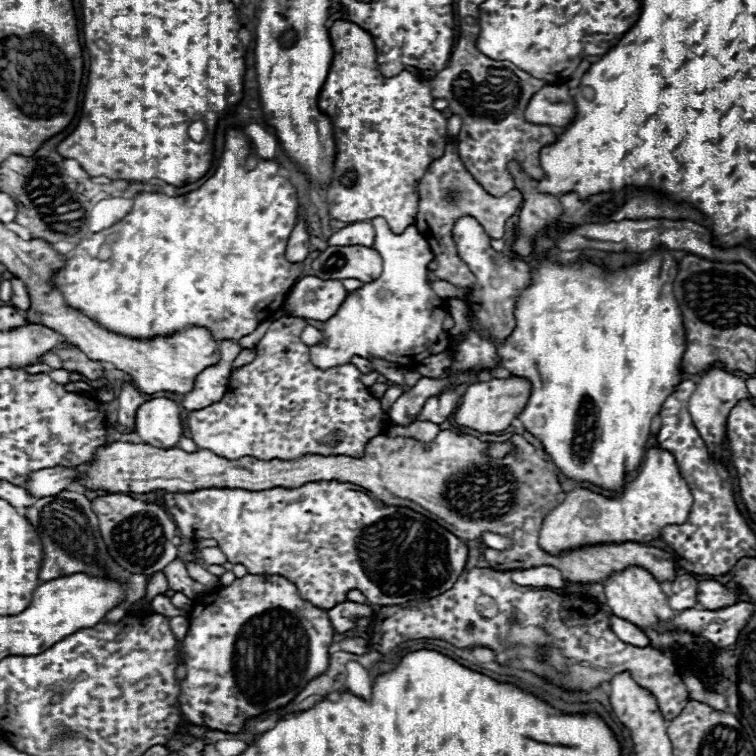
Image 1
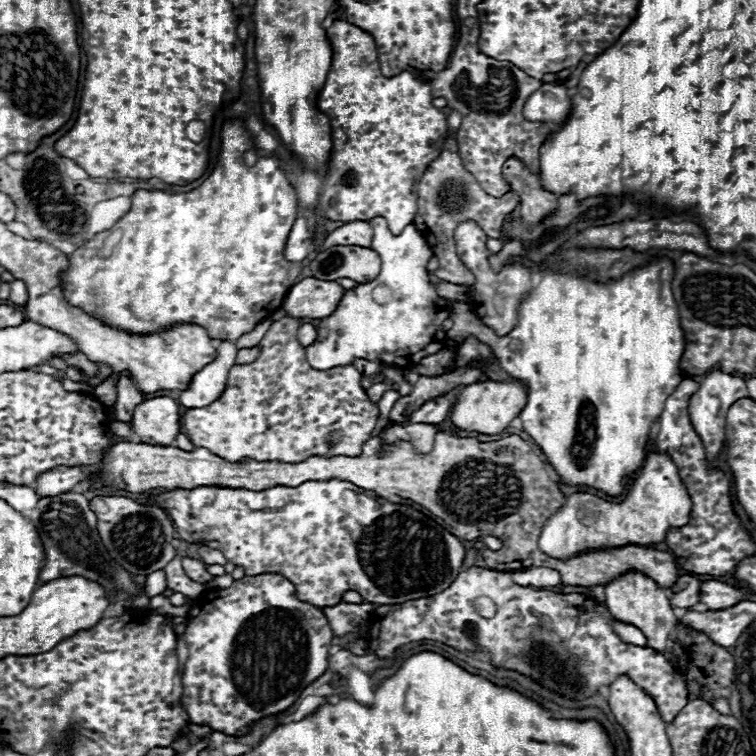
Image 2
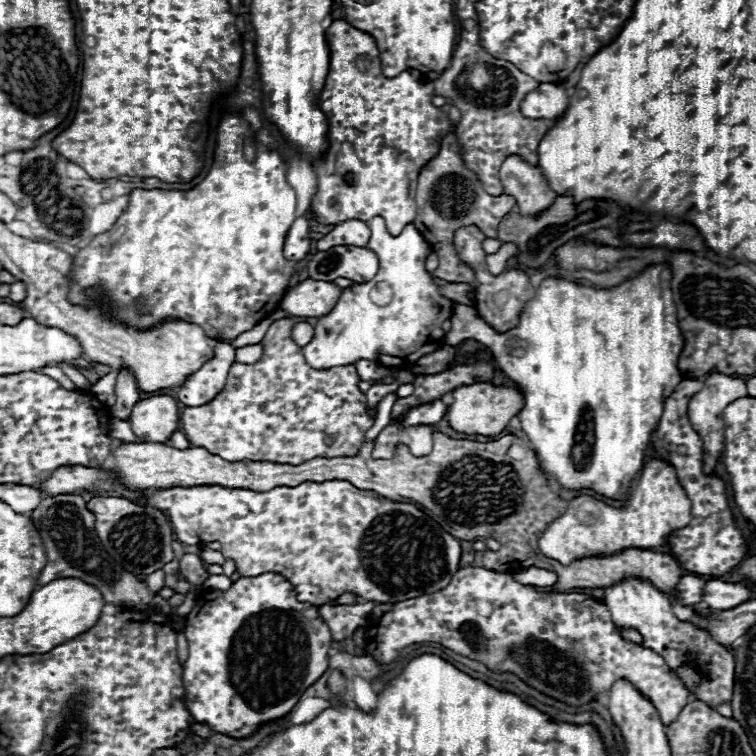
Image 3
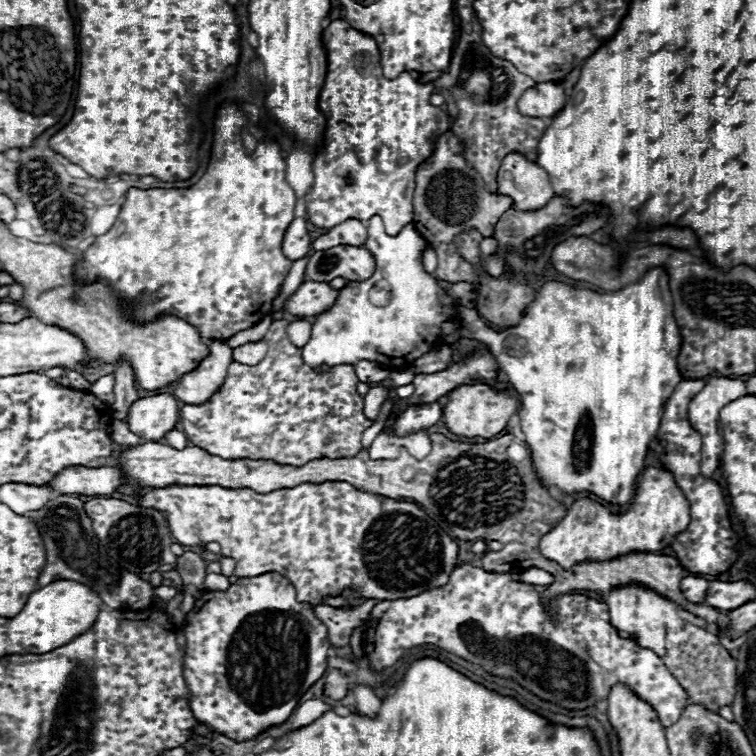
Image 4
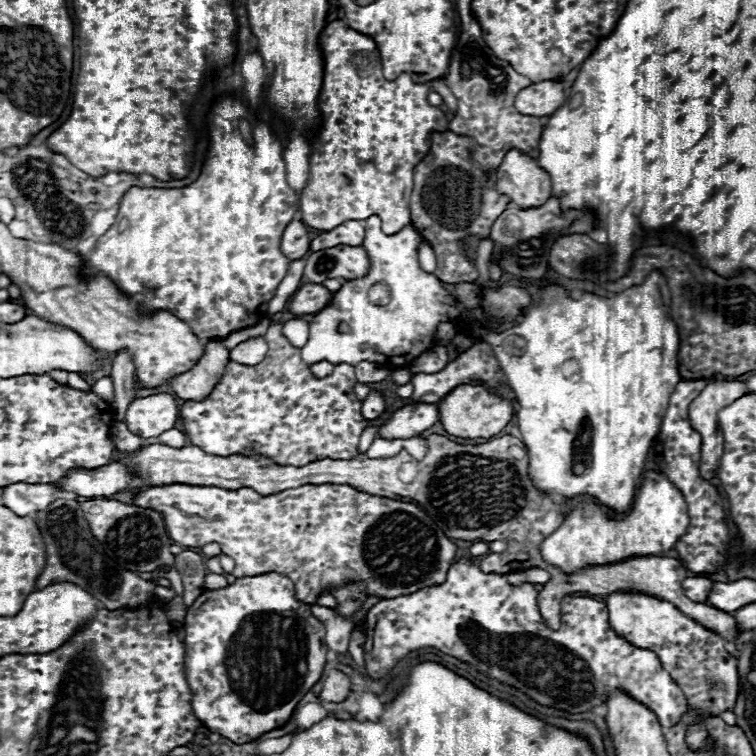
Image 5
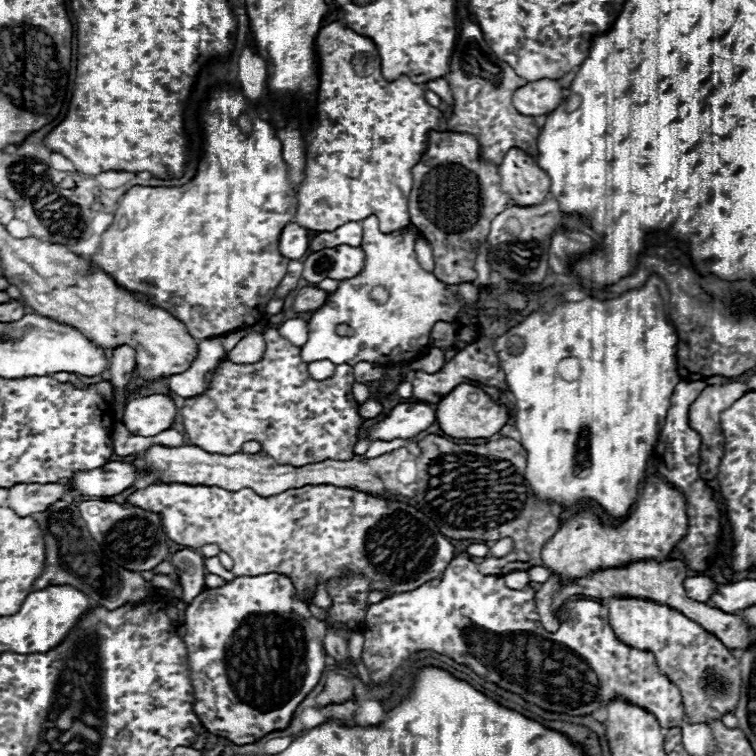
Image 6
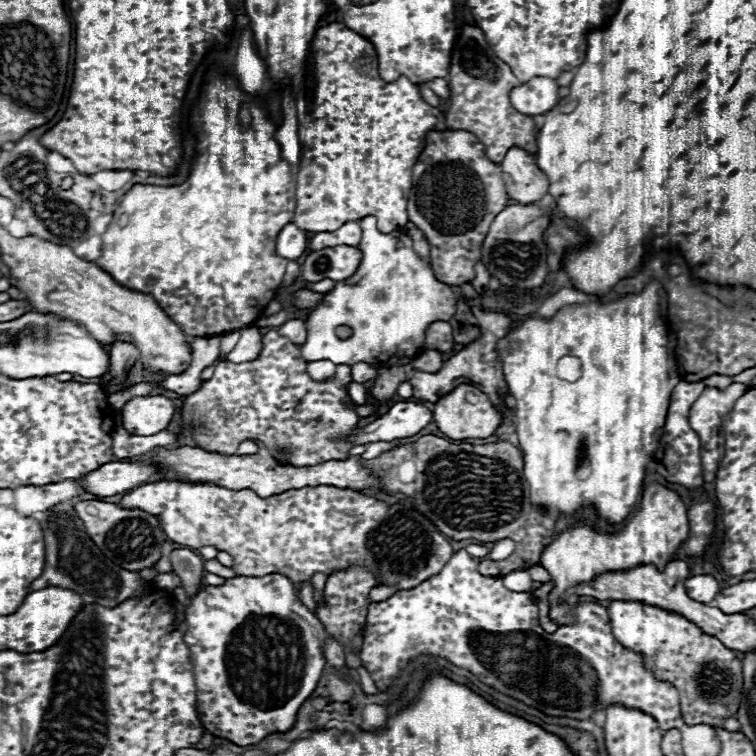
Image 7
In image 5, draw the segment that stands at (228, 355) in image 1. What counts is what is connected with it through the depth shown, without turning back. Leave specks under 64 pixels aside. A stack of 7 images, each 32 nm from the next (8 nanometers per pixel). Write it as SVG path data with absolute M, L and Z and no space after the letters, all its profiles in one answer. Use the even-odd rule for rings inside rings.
M220 340L204 342L204 354L200 360L184 374L170 380L174 394L182 400L202 400L214 388L218 376L222 376L230 350L222 346Z

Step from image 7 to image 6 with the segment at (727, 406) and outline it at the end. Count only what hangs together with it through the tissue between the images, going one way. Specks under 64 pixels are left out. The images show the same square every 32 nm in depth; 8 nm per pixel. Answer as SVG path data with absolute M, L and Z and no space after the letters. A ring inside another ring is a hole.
M730 382L726 386L706 386L704 392L690 406L690 426L702 438L702 448L700 448L702 464L700 464L700 472L702 472L702 478L706 482L710 482L710 480L716 478L720 460L724 456L724 434L722 434L722 428L720 428L720 412L724 412L726 408L730 408L746 392L748 392L748 386L744 382Z

